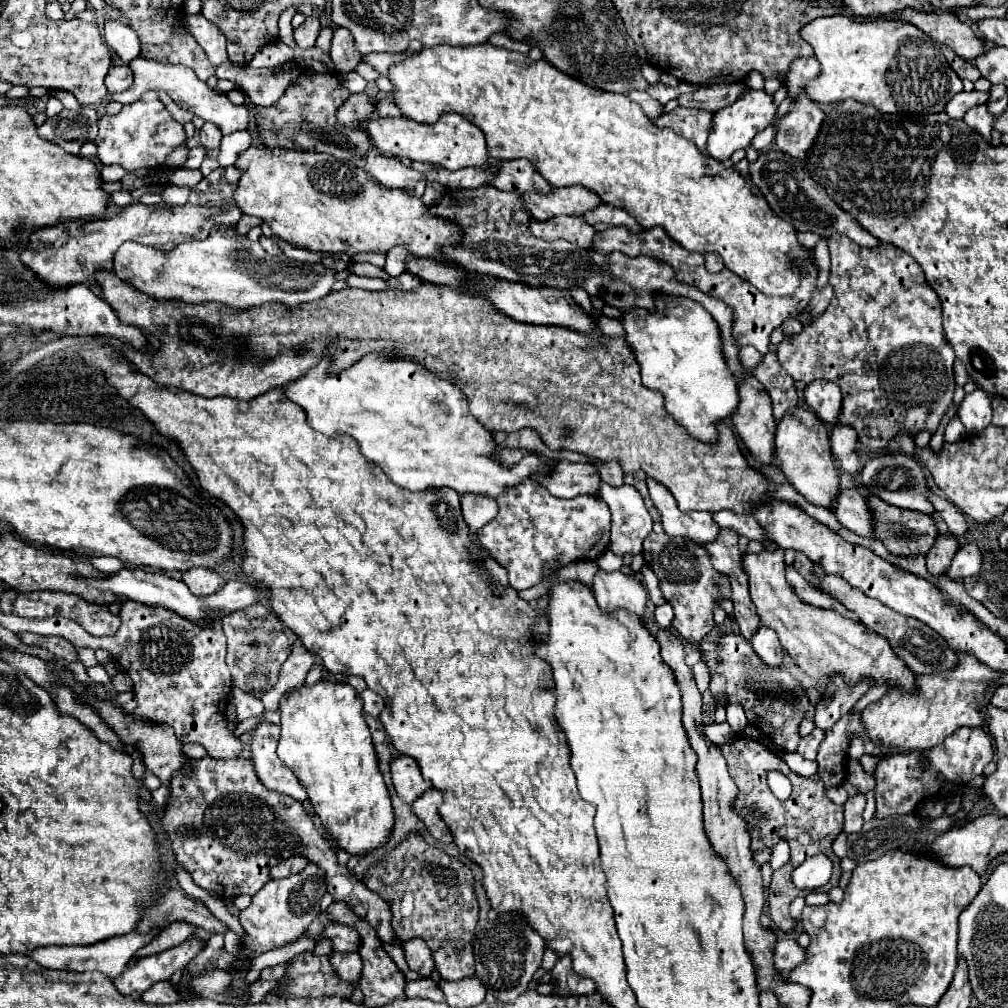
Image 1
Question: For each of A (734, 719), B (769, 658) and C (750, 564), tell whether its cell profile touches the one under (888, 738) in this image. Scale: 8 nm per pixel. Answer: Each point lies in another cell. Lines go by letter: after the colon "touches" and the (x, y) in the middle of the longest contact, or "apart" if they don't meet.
A: apart
B: apart
C: touches (905, 689)

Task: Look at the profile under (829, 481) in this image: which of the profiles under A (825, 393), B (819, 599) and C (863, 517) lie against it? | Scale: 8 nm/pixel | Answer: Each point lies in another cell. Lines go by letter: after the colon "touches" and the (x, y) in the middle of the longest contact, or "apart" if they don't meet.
A: touches (817, 415)
B: apart
C: touches (834, 500)

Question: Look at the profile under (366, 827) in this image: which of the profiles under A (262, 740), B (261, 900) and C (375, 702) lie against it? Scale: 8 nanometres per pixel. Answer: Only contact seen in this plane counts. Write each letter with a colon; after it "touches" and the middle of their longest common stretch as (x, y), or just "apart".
A: touches (288, 766)
B: apart
C: touches (361, 703)

